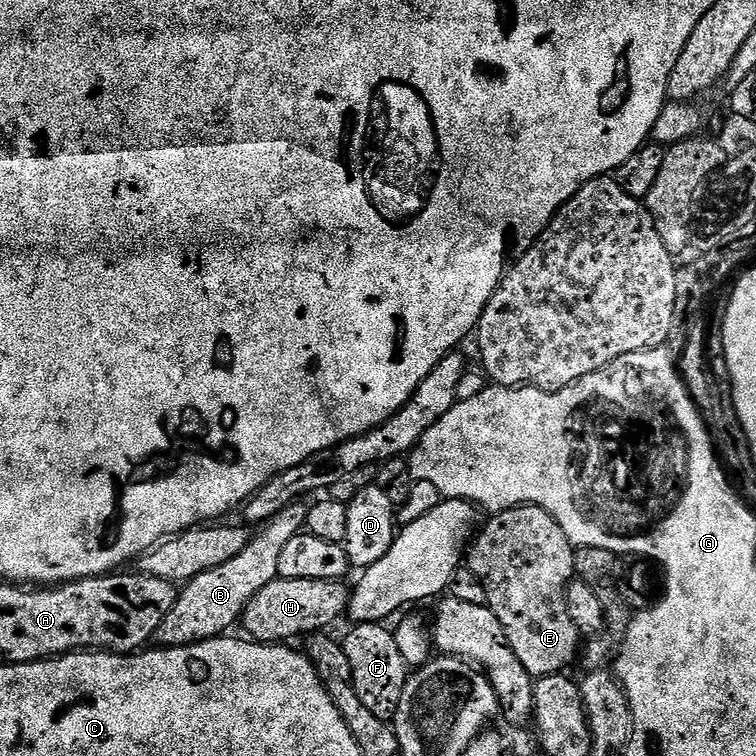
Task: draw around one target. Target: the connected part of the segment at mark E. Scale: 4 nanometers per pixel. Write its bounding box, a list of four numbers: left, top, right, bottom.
[466,504,582,678]

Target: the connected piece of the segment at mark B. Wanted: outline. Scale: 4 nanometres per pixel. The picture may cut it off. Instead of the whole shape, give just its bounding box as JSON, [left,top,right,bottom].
[154,502,309,648]

